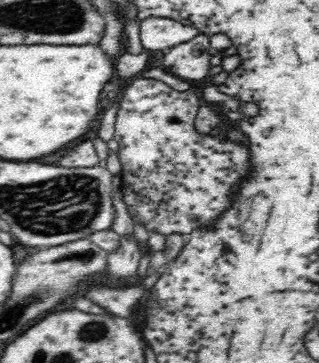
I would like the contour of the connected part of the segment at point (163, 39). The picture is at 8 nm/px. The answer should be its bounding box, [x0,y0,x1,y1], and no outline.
[139,18,200,51]

